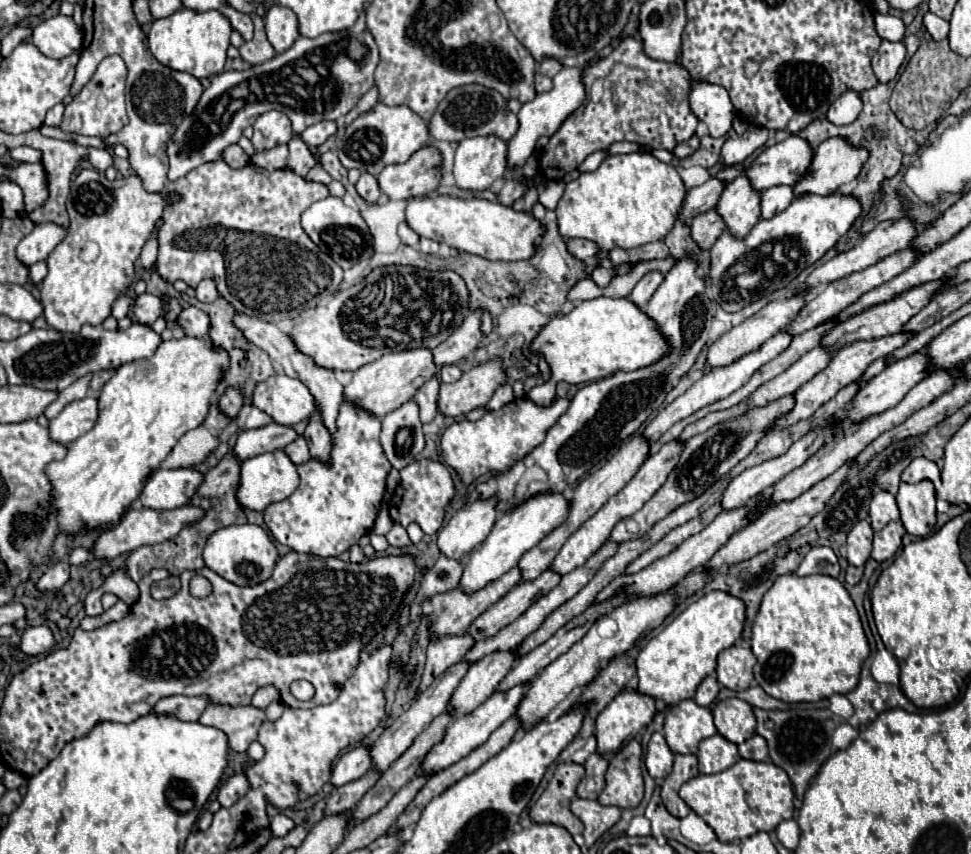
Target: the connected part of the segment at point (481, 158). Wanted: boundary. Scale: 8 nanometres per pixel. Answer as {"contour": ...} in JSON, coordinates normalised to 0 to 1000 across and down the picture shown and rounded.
{"contour":[[[510,158],[483,160],[469,177],[467,205],[473,221],[497,224],[522,200],[522,167]]]}

